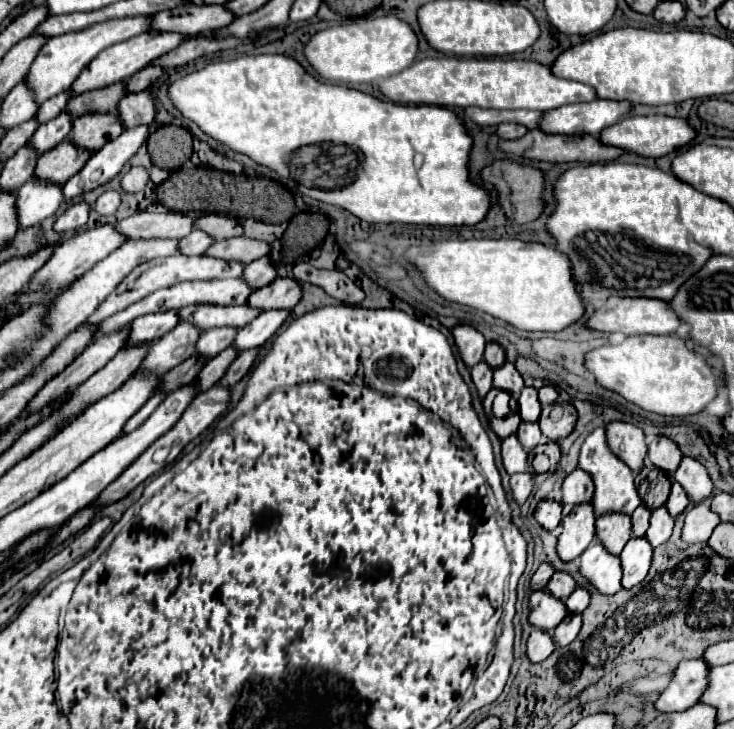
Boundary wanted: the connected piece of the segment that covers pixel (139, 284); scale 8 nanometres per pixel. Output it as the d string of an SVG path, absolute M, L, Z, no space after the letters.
M173 254L173 256L167 256L167 258L155 258L155 260L149 260L147 264L141 264L137 266L105 300L103 304L87 318L85 324L99 324L103 322L105 318L125 310L127 306L143 300L145 296L161 290L161 288L169 288L169 286L175 286L179 282L187 282L187 280L217 280L217 278L239 278L241 272L243 272L245 264L231 264L231 262L223 262L223 260L211 260L207 256L179 256L179 254Z

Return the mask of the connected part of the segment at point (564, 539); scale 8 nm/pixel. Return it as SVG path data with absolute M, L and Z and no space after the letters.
M591 504L573 508L571 514L561 520L561 526L563 532L557 538L557 554L563 562L571 562L581 556L595 538L595 514Z

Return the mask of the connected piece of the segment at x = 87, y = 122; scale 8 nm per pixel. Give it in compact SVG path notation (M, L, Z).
M87 114L73 122L73 134L69 140L93 154L101 150L103 144L115 140L121 132L123 124L117 120L117 114Z

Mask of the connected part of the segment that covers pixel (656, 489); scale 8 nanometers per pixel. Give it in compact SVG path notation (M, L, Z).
M647 464L647 466L643 466L643 472L639 472L639 476L635 478L635 486L637 486L643 506L649 510L657 510L659 506L663 506L667 502L671 480L667 480L663 476L663 472L659 472L657 468L651 468L651 464Z

